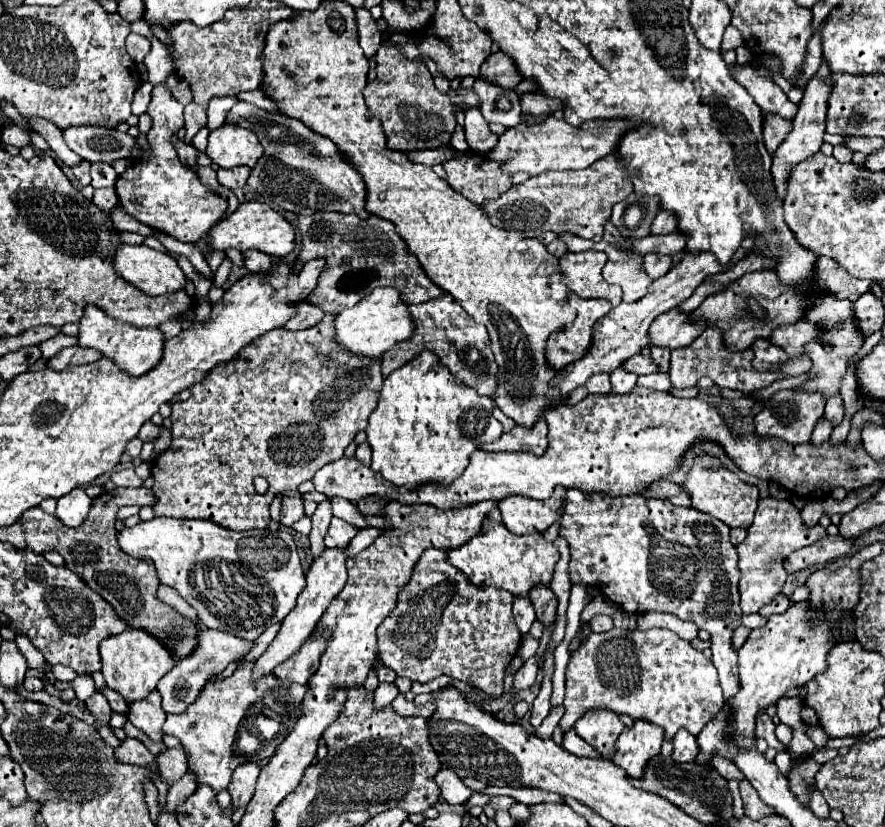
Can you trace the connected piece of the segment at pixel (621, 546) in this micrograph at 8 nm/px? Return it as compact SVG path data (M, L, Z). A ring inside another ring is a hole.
M568 490L564 514L560 520L560 536L570 544L568 576L572 584L586 584L602 590L618 608L638 612L670 612L680 620L698 624L710 632L712 664L720 674L724 702L738 694L738 654L732 648L732 632L740 626L740 596L738 596L738 556L730 542L730 528L712 516L694 508L678 508L670 500L644 496L586 496Z

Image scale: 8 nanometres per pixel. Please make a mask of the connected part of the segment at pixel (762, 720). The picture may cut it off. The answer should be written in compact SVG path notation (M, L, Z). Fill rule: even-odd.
M762 712L762 716L758 716L758 724L756 724L756 736L764 738L764 740L768 742L768 746L772 746L772 748L776 748L778 752L782 752L782 750L786 750L786 748L784 748L784 746L778 742L778 738L776 738L774 730L776 730L774 722L770 720L770 716L768 716L766 712Z

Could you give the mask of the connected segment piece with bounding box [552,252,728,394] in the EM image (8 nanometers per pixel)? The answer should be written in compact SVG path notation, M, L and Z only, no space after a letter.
M690 252L662 278L654 280L652 286L648 288L648 294L634 302L634 304L618 304L616 308L612 308L612 312L608 316L604 316L602 320L596 322L594 326L594 340L592 340L592 348L586 352L586 356L582 356L580 360L576 360L572 364L572 372L558 372L558 376L552 380L552 384L560 386L562 394L570 394L574 388L582 386L590 376L600 374L600 372L614 372L622 360L628 360L634 354L640 354L642 348L648 346L650 340L646 340L646 332L650 330L650 324L662 314L672 310L674 306L682 304L686 298L692 296L692 292L706 280L706 276L718 274L718 272L726 272L728 268L722 268L716 260L716 256L690 256Z

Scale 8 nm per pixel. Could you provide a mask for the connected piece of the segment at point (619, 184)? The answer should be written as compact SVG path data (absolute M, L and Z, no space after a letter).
M612 152L584 170L544 172L542 176L528 178L524 184L504 192L498 200L484 204L482 210L490 218L496 216L498 228L518 230L528 234L528 238L540 238L542 232L550 230L558 236L568 232L592 242L600 242L604 224L612 214L612 206L632 194L632 190L630 176L626 176L622 160L618 160L618 154Z

